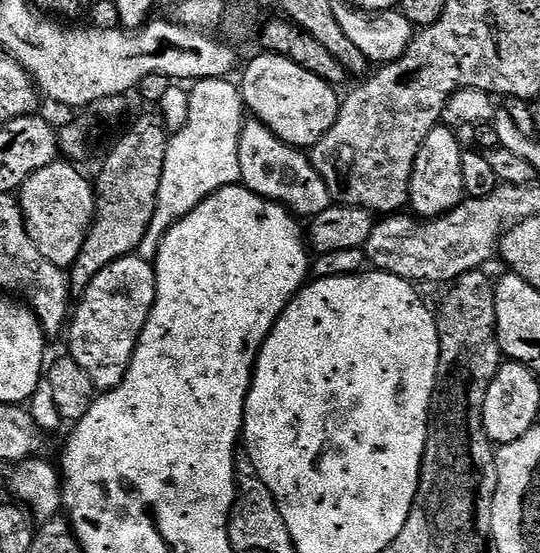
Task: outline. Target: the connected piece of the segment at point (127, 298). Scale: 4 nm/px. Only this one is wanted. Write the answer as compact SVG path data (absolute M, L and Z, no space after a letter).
M133 254L113 261L113 265L101 269L101 273L97 273L97 277L93 277L93 281L89 281L89 285L78 296L69 319L69 330L66 332L67 339L71 342L69 355L77 361L77 365L81 365L81 369L85 369L85 373L89 373L89 381L93 381L96 392L111 391L121 385L133 361L133 353L145 329L145 321L149 321L156 293L154 266L148 260L140 259L138 254Z

